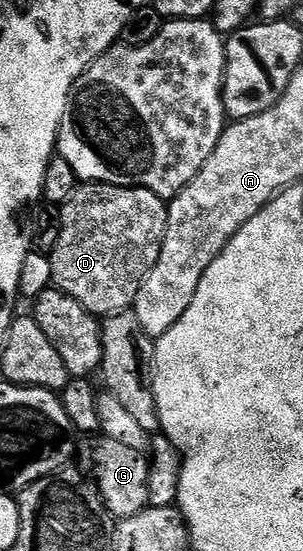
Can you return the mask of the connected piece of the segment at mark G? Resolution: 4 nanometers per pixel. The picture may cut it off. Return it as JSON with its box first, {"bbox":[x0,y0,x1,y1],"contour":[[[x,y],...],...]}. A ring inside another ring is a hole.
{"bbox":[78,436,150,520],"contour":[[[88,436],[79,443],[78,458],[92,469],[94,485],[113,519],[123,520],[130,516],[138,516],[138,512],[148,509],[150,462],[145,454],[113,438]]]}

